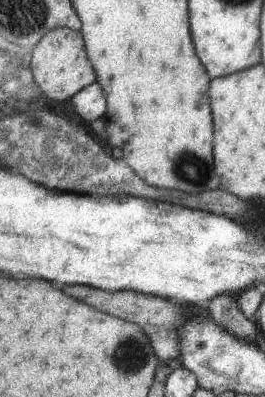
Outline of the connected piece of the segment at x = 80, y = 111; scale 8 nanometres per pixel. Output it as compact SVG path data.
M96 82L75 93L69 99L69 103L71 109L84 125L102 118L106 111L105 95L103 95L101 87Z

